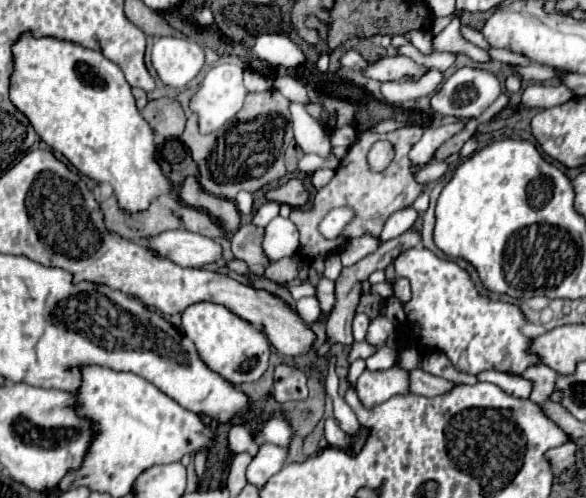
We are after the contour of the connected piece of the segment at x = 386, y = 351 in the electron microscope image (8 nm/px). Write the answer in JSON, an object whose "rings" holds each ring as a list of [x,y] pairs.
{"rings":[[[388,344],[380,346],[368,360],[366,360],[366,368],[368,370],[386,370],[390,366],[396,364],[396,350],[390,348]]]}

